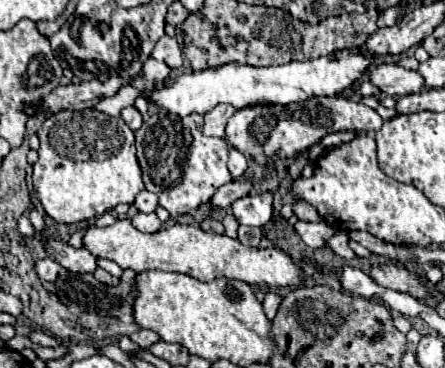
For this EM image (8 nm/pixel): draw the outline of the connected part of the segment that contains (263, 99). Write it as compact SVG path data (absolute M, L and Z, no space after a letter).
M358 49L338 51L330 57L320 57L312 61L290 61L276 67L250 67L250 65L222 65L216 69L206 69L198 73L178 75L174 83L168 83L150 93L150 101L164 107L170 113L180 117L190 113L208 113L220 103L230 103L236 109L258 105L258 103L298 103L314 95L338 95L344 89L352 87L362 71L372 63L370 57L362 57Z

